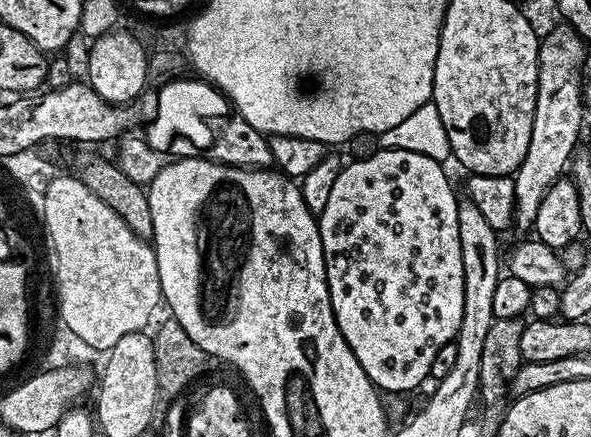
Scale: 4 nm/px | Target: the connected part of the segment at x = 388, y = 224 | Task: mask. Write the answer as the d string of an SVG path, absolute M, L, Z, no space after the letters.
M379 148L378 153L370 158L360 158L343 164L340 175L336 175L336 183L332 187L328 203L318 217L318 230L324 247L328 295L332 299L332 315L336 315L340 335L344 335L348 347L352 347L352 355L356 355L360 367L364 367L364 375L368 375L375 387L386 395L410 393L422 380L426 381L432 359L445 344L457 338L460 319L464 319L464 262L460 260L460 230L456 224L456 207L460 197L459 194L454 194L450 177L442 169L445 169L443 162L428 159L428 155L416 155L416 151Z

